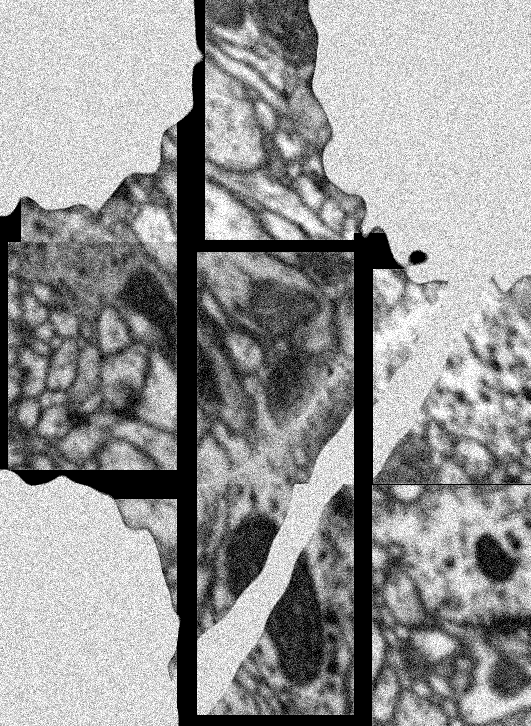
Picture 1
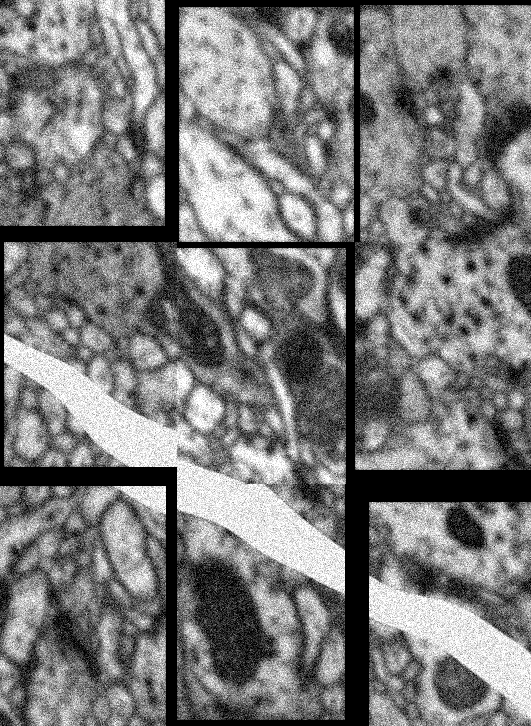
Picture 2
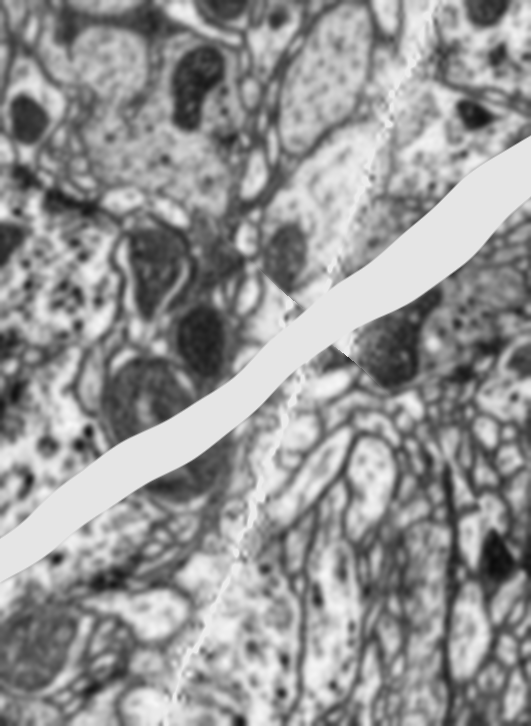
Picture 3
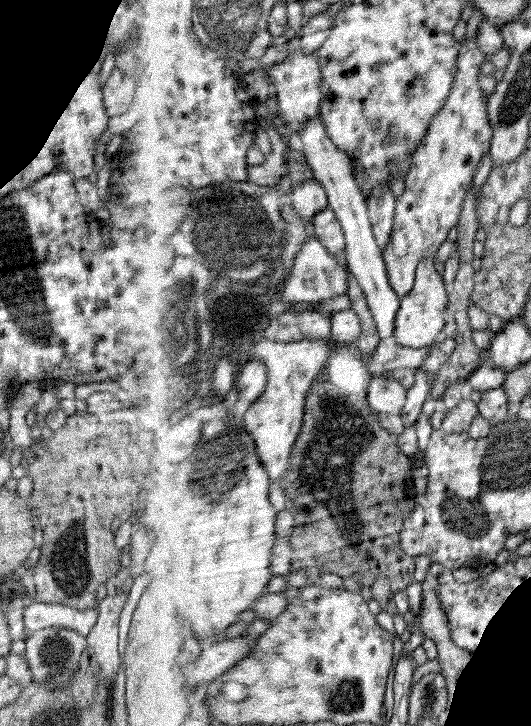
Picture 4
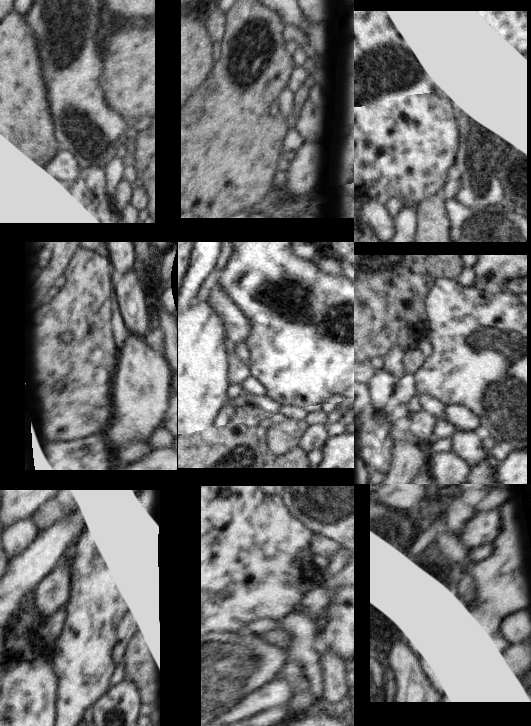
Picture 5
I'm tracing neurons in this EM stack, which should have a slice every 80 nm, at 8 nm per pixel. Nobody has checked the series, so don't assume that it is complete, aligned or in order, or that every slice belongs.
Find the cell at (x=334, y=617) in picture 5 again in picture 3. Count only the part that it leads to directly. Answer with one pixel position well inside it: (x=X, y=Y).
(x=154, y=611)

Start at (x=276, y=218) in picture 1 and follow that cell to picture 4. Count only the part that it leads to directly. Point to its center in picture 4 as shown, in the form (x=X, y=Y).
(x=181, y=440)

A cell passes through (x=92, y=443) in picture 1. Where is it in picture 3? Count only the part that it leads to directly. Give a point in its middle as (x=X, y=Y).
(x=373, y=422)

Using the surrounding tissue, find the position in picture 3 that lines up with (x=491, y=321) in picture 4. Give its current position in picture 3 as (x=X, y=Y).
(x=435, y=509)

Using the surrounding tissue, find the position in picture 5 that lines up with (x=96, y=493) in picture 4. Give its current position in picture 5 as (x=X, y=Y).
(x=243, y=135)

